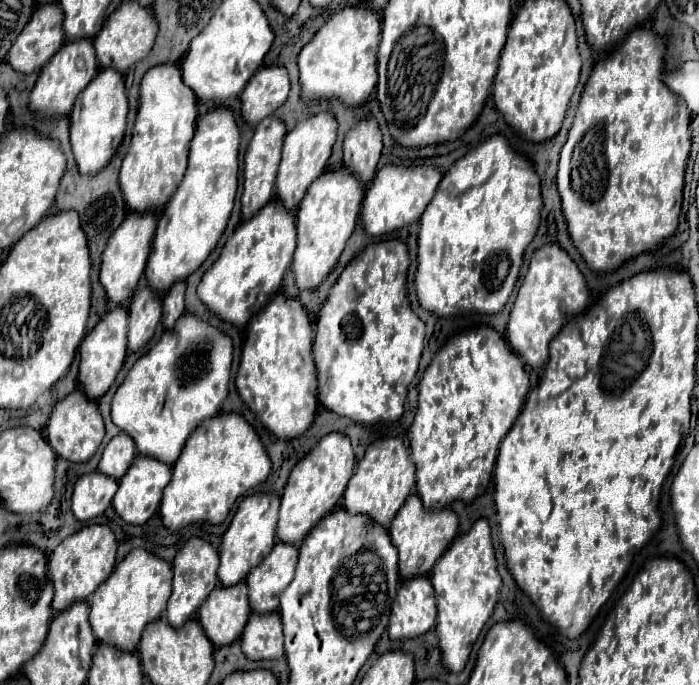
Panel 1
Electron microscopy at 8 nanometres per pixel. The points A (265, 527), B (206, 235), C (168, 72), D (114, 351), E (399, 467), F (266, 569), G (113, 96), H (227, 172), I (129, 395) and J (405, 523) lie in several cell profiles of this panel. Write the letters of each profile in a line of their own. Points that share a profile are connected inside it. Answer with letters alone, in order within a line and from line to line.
A
B H
C
D
E
F
G
I
J

